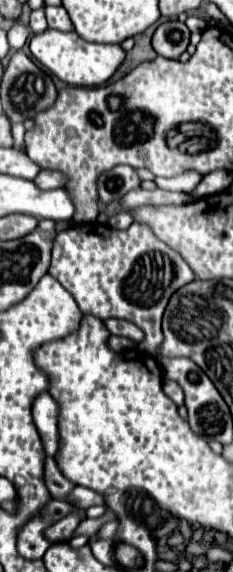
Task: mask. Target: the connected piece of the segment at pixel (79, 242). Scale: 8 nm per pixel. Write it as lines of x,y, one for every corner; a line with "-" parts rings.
97,222
69,226
55,238
49,274
71,292
83,314
101,320
125,318
137,324
145,332
139,350
151,356
163,342
161,316
171,294
195,280
183,256
161,242
153,230
141,222
133,222
127,230
115,230

